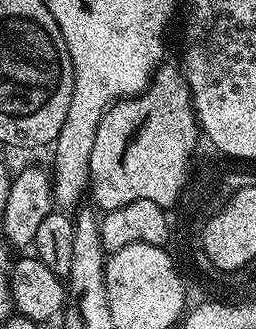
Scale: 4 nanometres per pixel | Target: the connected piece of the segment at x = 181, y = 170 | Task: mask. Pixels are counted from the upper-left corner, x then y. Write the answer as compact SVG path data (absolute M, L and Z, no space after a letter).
M180 65L158 66L152 82L142 94L116 102L99 124L89 161L89 184L91 196L93 194L98 206L96 209L108 212L123 208L123 204L135 204L135 200L151 200L151 204L172 208L185 190L185 181L189 178L189 161L197 150L197 138L197 113L193 110L193 97L184 69Z

